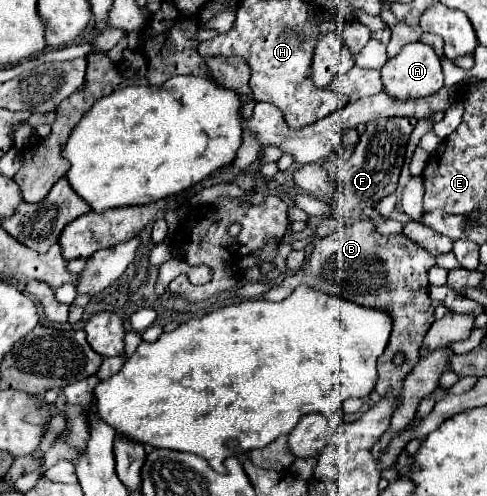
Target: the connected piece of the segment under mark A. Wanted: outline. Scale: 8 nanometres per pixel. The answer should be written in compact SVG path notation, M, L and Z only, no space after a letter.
M423 42L407 44L395 58L387 60L387 64L381 68L381 80L383 80L383 90L395 100L431 96L443 88L443 72L439 56L431 46Z

